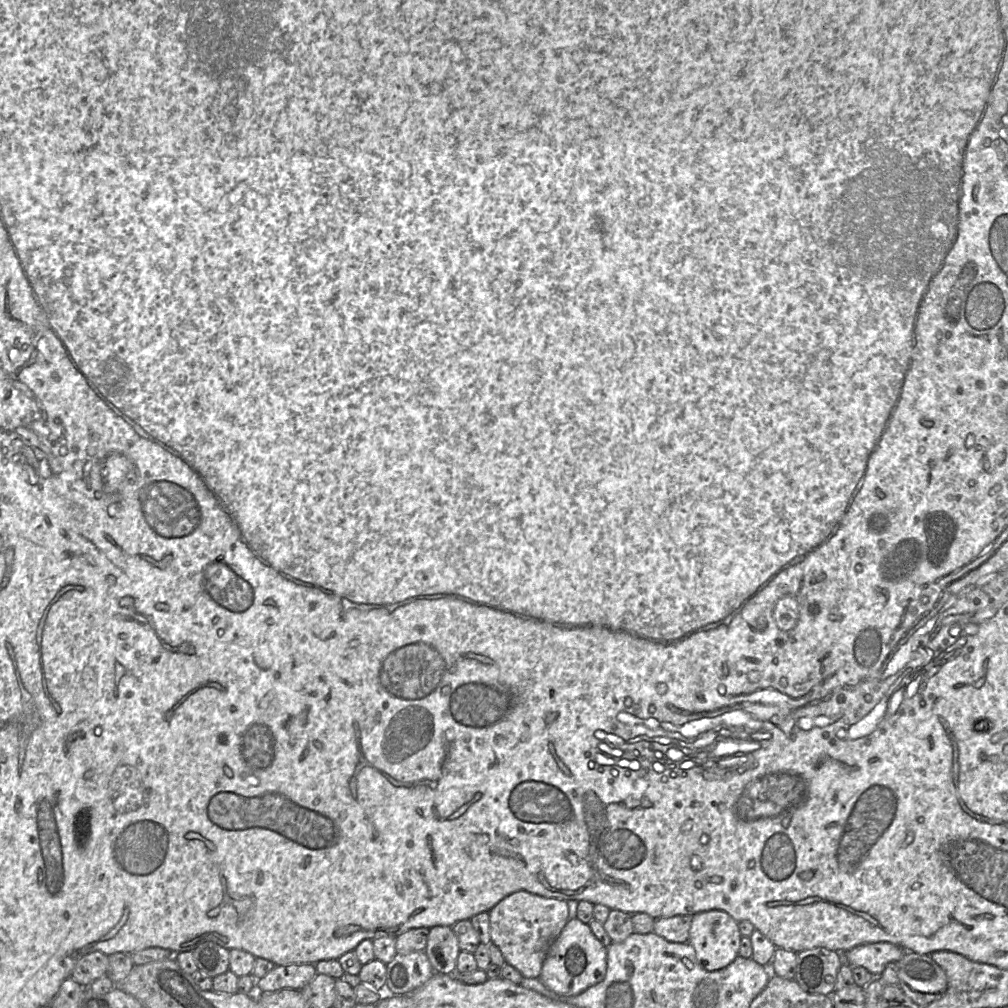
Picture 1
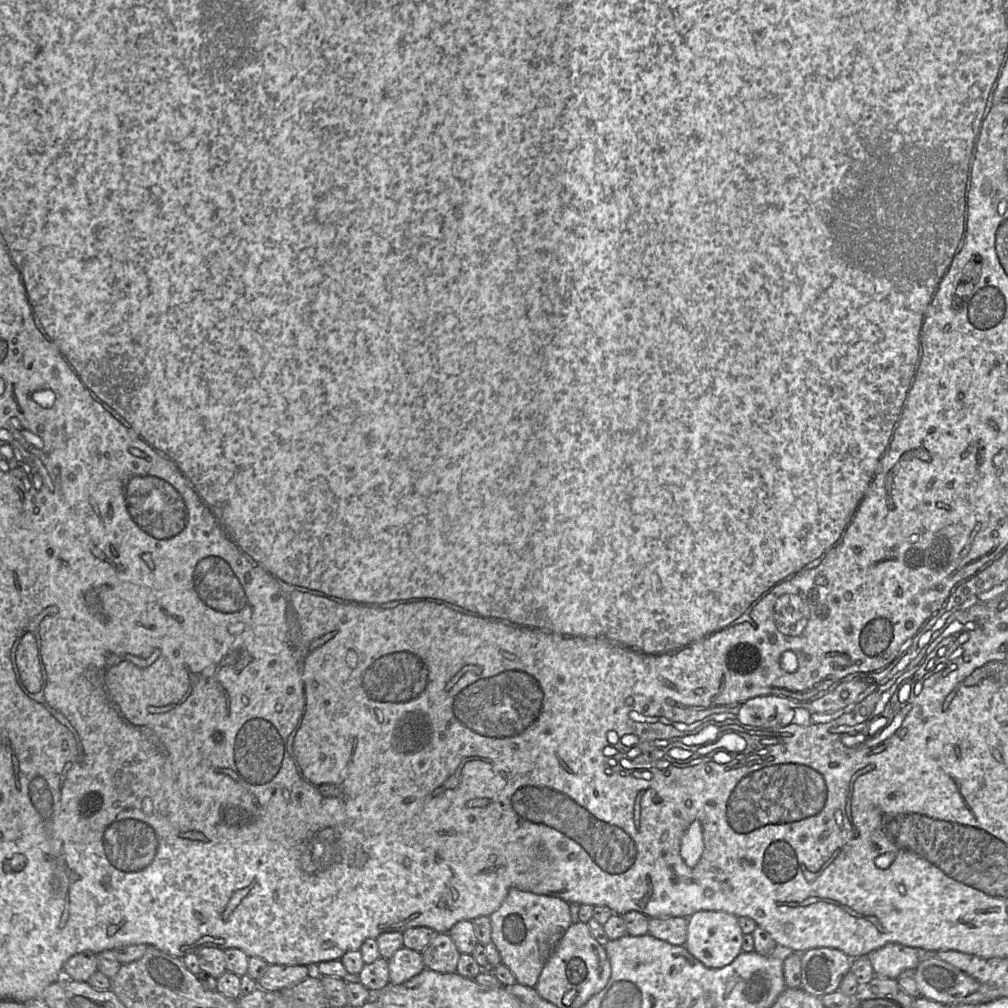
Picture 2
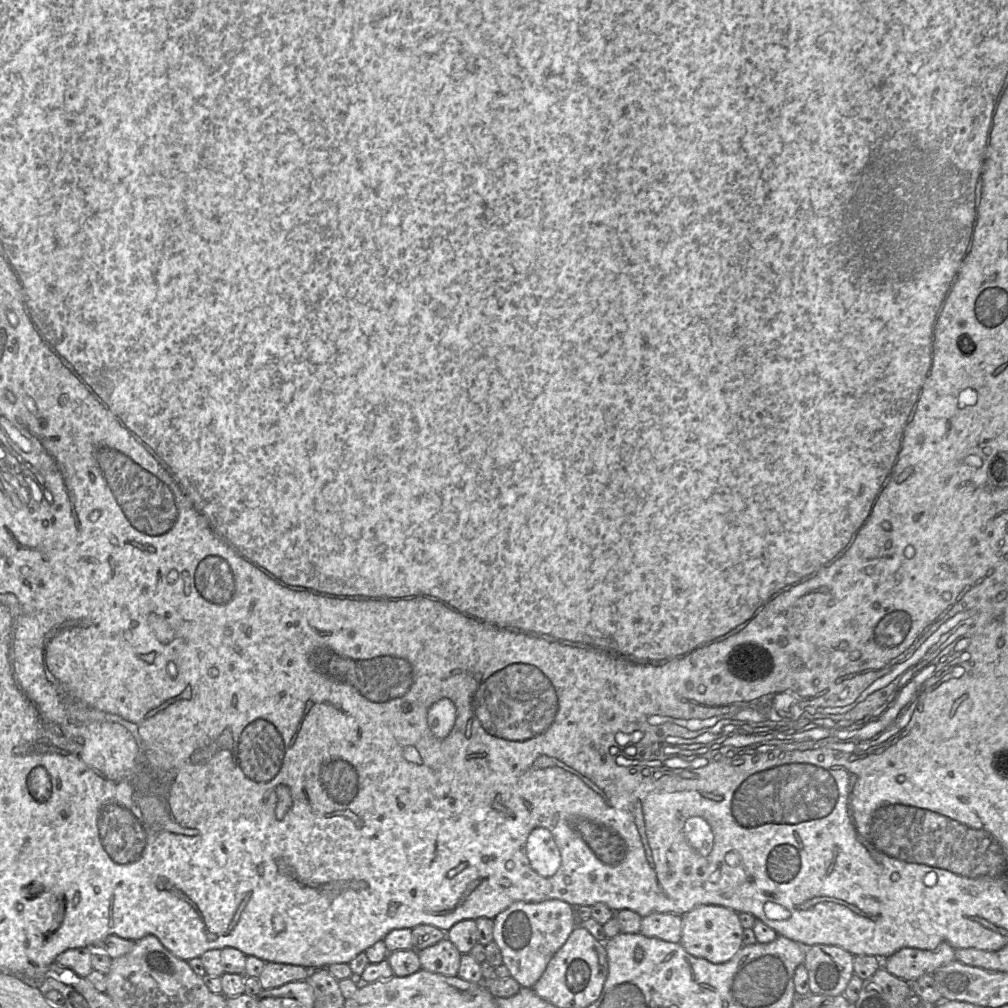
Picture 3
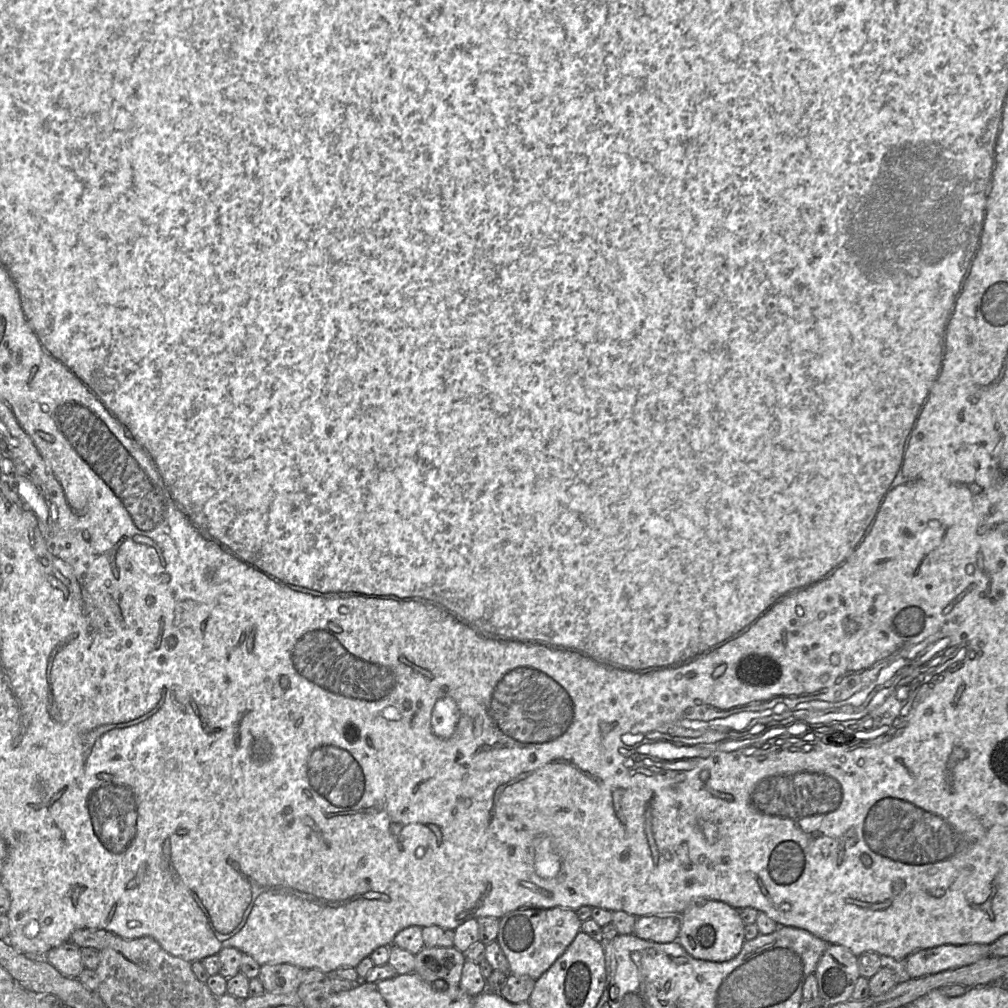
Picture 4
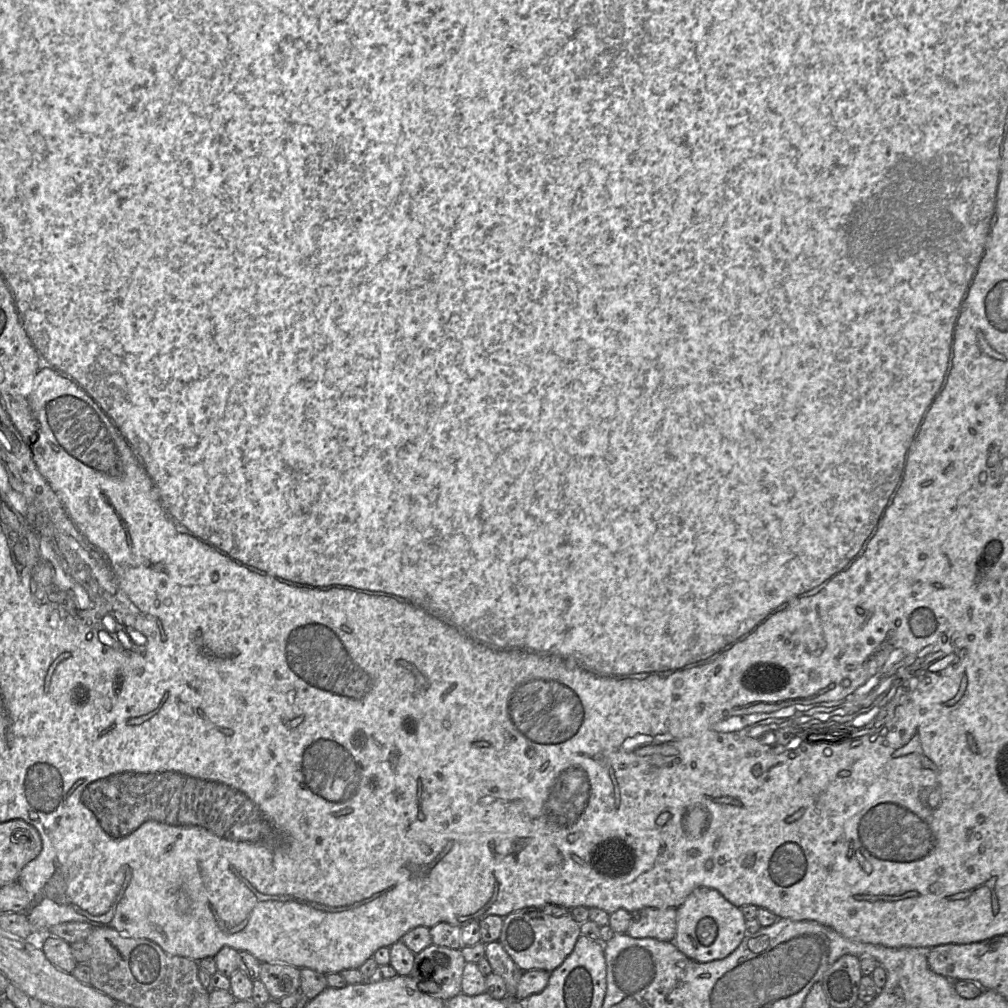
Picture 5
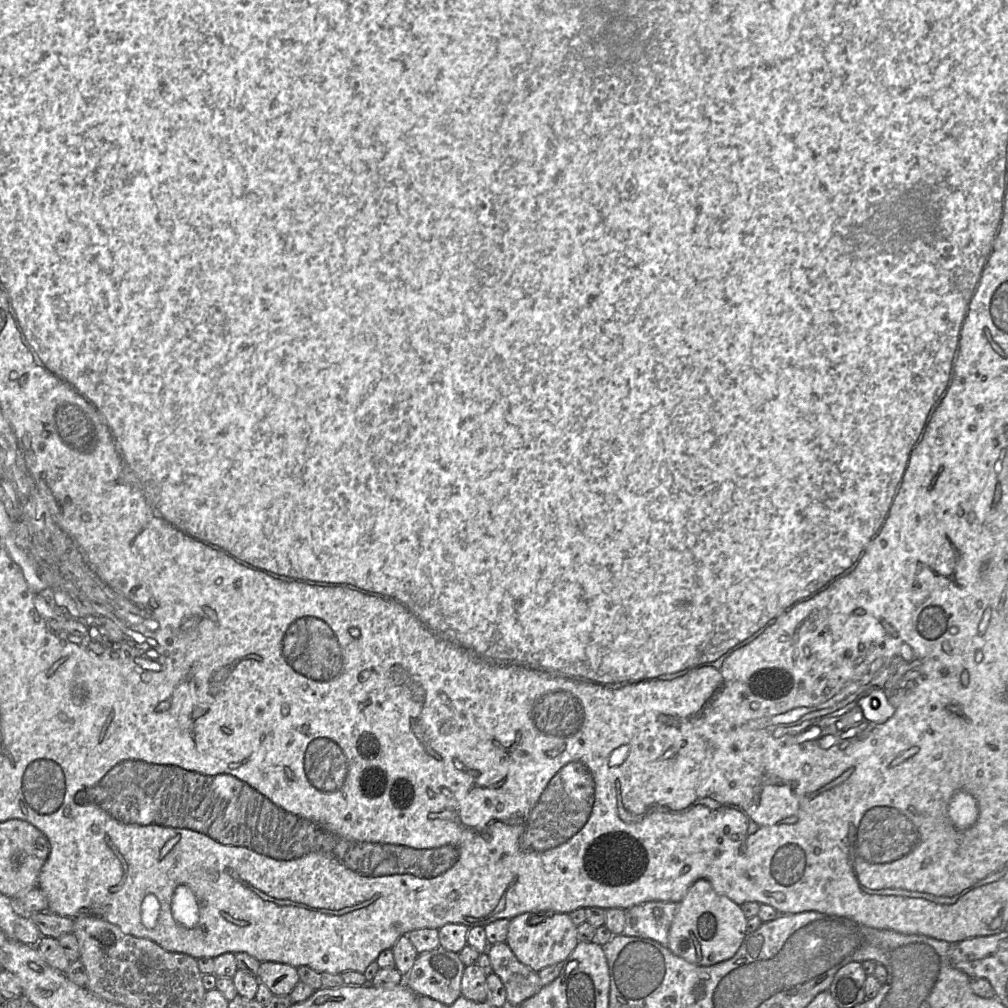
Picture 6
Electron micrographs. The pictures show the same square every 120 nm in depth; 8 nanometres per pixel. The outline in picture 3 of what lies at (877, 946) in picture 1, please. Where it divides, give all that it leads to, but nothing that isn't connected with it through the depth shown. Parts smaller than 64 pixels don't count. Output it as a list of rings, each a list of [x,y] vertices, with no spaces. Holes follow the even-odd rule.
[[[941,943],[932,950],[905,947],[882,959],[884,967],[892,975],[911,982],[924,974],[932,974],[939,967],[956,960],[955,949]]]

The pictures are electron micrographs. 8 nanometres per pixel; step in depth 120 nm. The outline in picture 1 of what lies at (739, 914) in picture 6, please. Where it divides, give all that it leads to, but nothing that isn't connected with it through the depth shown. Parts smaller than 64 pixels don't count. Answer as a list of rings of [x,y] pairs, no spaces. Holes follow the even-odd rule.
[[[723,910],[704,911],[691,918],[688,942],[708,971],[723,969],[735,960],[741,937],[738,922]]]

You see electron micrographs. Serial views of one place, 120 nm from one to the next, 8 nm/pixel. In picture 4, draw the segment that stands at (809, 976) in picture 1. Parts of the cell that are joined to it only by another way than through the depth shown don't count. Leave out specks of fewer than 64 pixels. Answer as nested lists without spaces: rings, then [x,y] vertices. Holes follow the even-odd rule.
[[[829,945],[814,971],[819,997],[824,1006],[832,1006],[851,999],[860,976],[857,956],[842,945]]]

